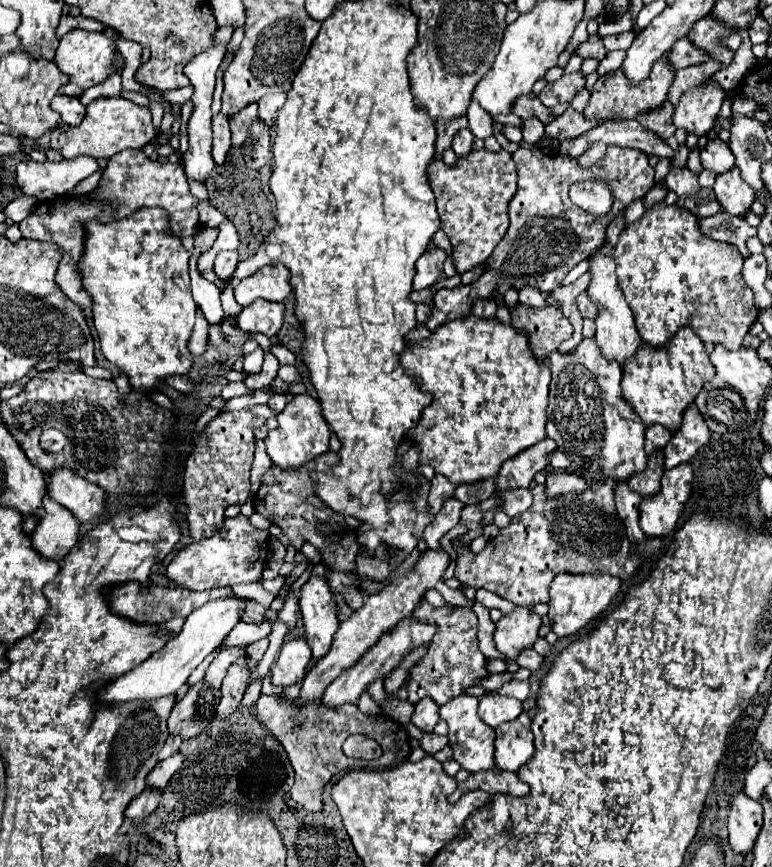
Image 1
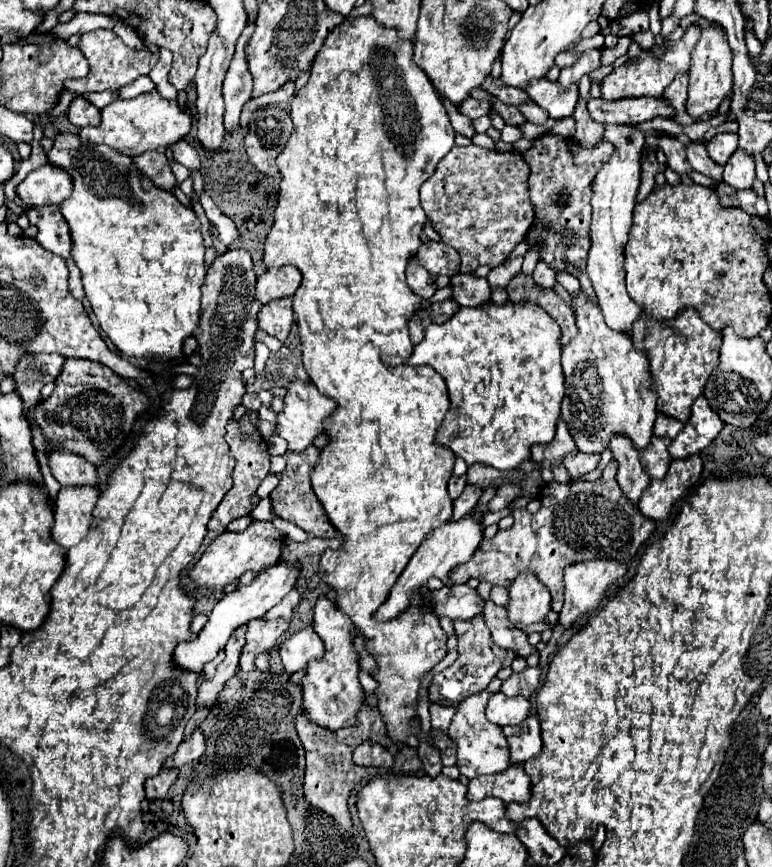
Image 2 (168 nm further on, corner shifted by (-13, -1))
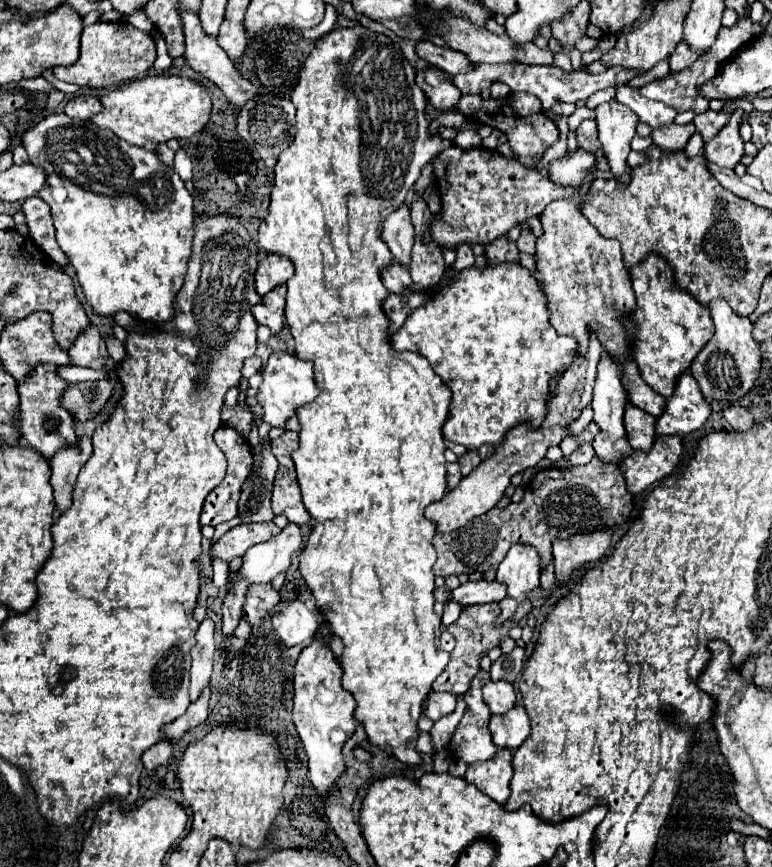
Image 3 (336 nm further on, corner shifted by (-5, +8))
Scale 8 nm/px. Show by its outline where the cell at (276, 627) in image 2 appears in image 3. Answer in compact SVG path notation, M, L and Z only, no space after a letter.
M252 585L248 589L248 597L246 597L246 605L244 605L244 621L254 625L260 625L262 619L276 609L276 605L280 603L280 595L278 591L274 591L270 585Z

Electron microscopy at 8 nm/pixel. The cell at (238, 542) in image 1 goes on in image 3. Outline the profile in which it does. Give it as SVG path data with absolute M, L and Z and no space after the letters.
M268 521L268 523L244 523L234 529L230 529L224 537L220 537L212 545L212 557L222 559L222 561L232 561L234 557L242 557L248 547L254 543L264 543L278 535L280 529Z

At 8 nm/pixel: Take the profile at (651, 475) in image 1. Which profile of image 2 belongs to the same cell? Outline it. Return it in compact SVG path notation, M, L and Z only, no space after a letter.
M652 436L650 444L646 448L640 448L640 460L644 464L644 470L652 478L664 478L668 472L670 464L670 454L668 454L668 444L672 440L668 436Z

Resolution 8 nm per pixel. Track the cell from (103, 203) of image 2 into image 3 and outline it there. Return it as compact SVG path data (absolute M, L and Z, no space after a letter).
M52 113L46 119L42 119L34 129L26 131L22 135L22 145L28 151L30 161L34 165L42 167L48 173L46 185L44 185L44 189L38 191L38 197L44 199L50 205L50 211L52 211L52 217L54 217L54 227L56 227L56 241L58 241L60 249L68 255L70 263L74 265L78 283L80 283L88 303L92 305L94 313L108 317L108 319L114 319L114 315L118 311L126 311L126 313L138 317L144 323L166 323L166 321L170 321L174 317L174 299L176 299L176 295L178 295L178 291L184 283L184 275L188 271L188 259L192 255L192 235L194 235L194 203L192 203L188 189L184 187L184 181L178 177L178 173L172 167L164 165L154 151L148 151L144 147L132 147L126 141L118 139L114 133L102 131L100 127L96 127L90 121L70 119L64 113Z

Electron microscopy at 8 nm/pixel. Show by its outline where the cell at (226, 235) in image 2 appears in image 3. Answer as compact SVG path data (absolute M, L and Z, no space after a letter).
M180 149L176 151L176 159L174 159L174 171L180 175L180 179L190 181L192 179L192 161L190 157Z

